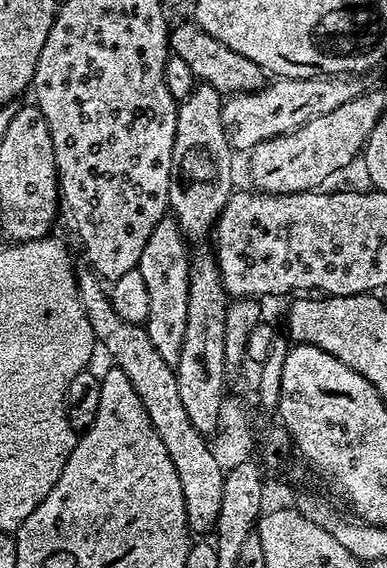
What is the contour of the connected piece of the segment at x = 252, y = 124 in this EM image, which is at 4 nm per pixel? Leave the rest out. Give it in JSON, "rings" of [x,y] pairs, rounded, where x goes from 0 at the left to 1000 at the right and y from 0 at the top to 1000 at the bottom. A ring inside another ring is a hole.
{"rings":[[[915,134],[817,136],[811,139],[724,137],[664,162],[602,164],[576,178],[576,218],[602,262],[630,268],[659,255],[734,234],[755,234],[814,208],[860,199],[891,180],[933,167],[941,155]]]}

